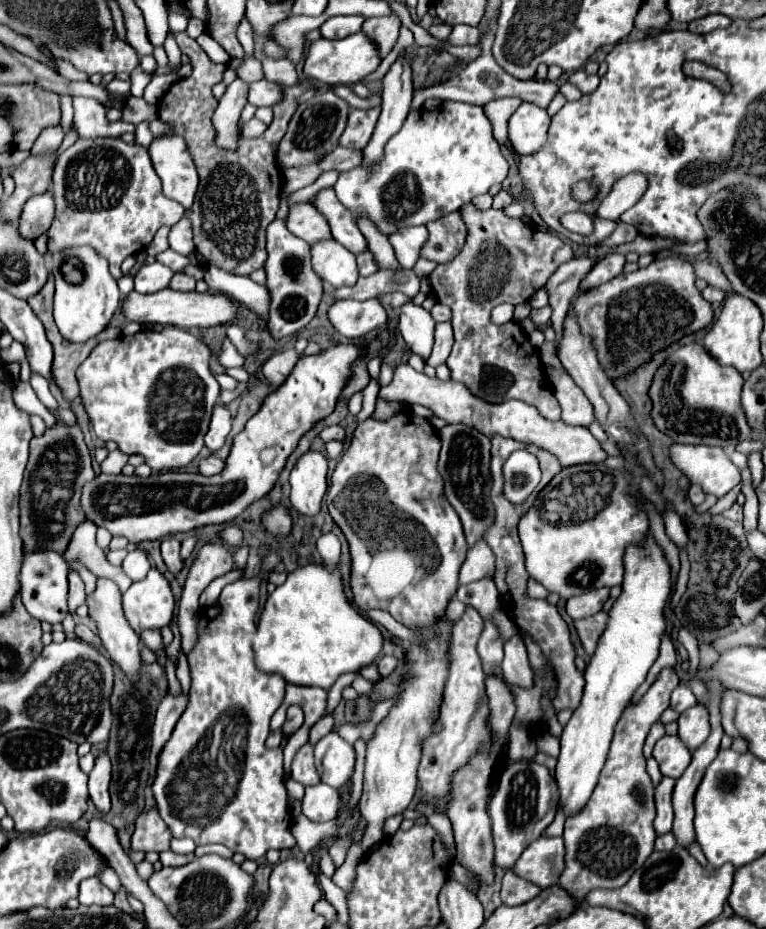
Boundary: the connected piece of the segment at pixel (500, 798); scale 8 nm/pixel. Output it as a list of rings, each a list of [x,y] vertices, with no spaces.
[[[522,761],[510,763],[502,771],[498,787],[488,803],[496,843],[496,865],[512,869],[522,851],[534,839],[538,839],[544,833],[544,829],[554,821],[556,809],[558,809],[558,789],[548,769],[538,763],[522,763]]]

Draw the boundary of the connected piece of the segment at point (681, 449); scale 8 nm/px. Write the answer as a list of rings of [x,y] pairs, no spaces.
[[[672,443],[668,451],[674,467],[682,471],[690,483],[698,483],[706,495],[722,499],[740,483],[740,471],[722,447]]]

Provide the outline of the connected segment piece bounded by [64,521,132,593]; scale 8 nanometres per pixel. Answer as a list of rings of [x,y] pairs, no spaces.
[[[84,521],[74,533],[64,559],[80,559],[96,577],[112,579],[124,593],[132,585],[132,579],[122,571],[122,567],[116,567],[106,559],[106,551],[96,545],[96,529],[98,527],[94,523]]]

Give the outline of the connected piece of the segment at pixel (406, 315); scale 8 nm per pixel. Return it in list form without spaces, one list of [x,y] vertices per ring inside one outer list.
[[[412,301],[404,303],[398,309],[398,329],[404,337],[406,345],[412,349],[412,353],[428,359],[432,351],[432,335],[434,335],[434,319],[424,309],[414,305]]]

